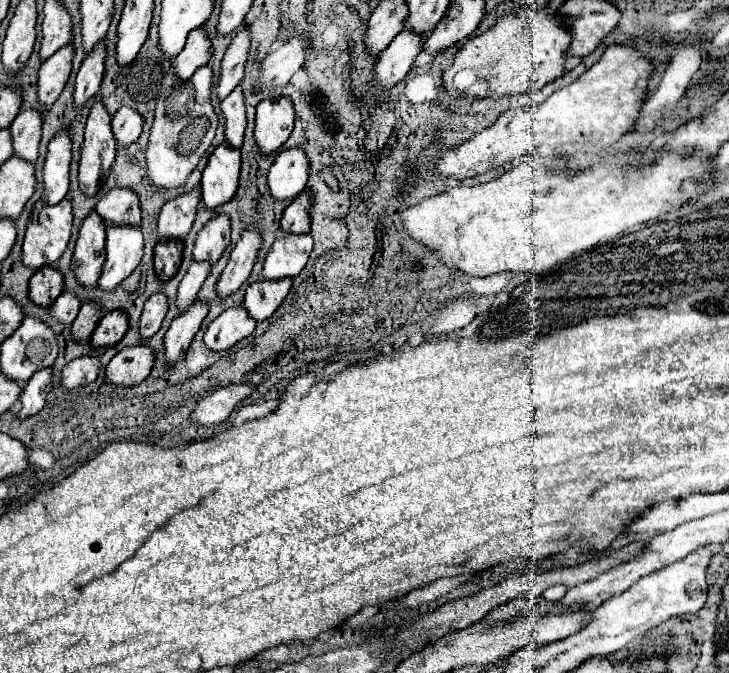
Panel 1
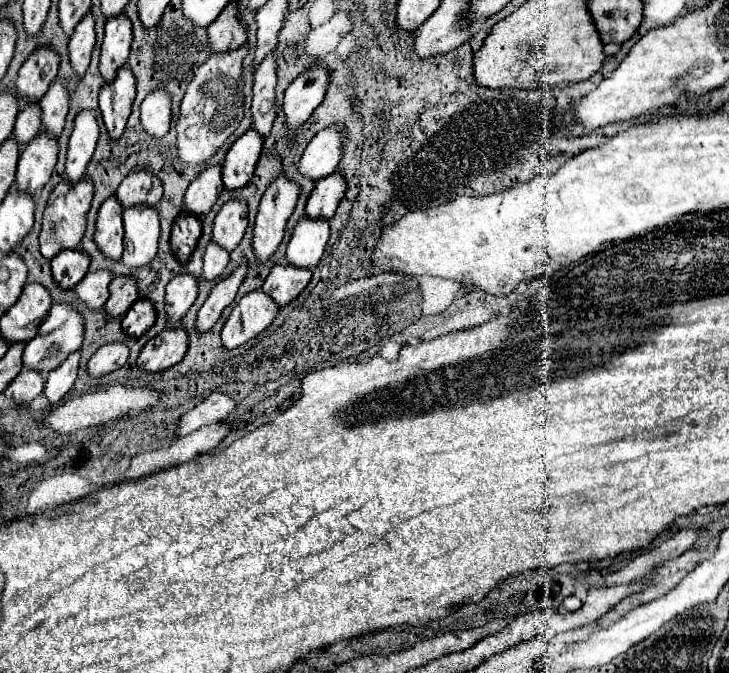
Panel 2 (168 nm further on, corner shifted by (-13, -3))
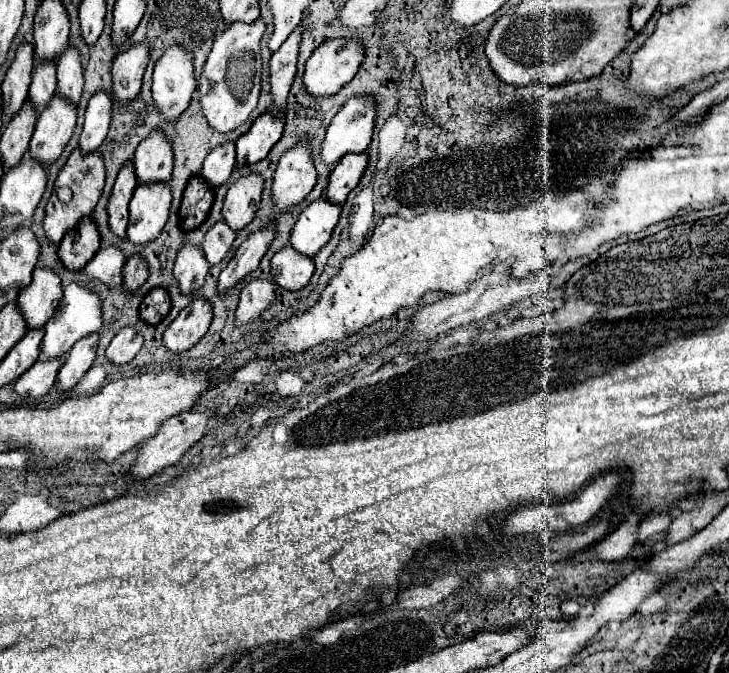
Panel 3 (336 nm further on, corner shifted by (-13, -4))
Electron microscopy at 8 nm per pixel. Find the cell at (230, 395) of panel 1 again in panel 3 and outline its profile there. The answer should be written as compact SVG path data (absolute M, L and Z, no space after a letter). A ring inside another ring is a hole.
M185 411L179 413L175 417L169 417L157 431L155 437L147 439L141 449L139 449L139 457L137 463L131 467L131 475L137 479L147 479L159 471L163 471L165 467L171 467L175 463L179 463L179 459L191 449L191 445L195 445L209 429L209 421L215 413L213 411Z

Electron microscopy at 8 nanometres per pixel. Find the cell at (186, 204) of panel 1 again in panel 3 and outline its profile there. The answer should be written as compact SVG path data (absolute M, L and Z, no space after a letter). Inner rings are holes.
M223 143L221 147L213 149L205 163L203 163L203 171L201 177L205 179L205 183L211 189L221 187L223 183L227 183L229 175L233 173L235 167L235 145L233 143Z

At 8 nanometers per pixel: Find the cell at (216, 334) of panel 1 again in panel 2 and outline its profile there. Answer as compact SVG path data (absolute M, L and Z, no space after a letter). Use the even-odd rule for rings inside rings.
M253 290L245 294L239 300L239 304L231 310L223 326L221 332L223 346L237 348L249 342L273 322L277 312L279 312L277 304L263 290Z

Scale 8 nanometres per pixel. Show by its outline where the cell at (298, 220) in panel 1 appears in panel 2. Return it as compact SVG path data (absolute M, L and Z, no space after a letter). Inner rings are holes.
M335 172L333 176L321 178L315 182L315 190L311 192L311 198L307 202L307 216L309 218L333 218L341 198L345 196L345 178Z

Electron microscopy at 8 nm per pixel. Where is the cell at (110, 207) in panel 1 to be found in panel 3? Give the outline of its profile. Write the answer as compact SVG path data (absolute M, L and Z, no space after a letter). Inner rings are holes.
M161 133L143 139L133 157L137 183L167 183L173 169L173 153L169 141Z

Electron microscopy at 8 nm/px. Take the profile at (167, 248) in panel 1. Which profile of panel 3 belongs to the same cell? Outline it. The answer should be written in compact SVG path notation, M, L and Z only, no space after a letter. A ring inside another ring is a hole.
M193 177L187 183L187 189L183 193L183 201L179 207L179 223L185 233L191 229L197 229L209 215L209 209L213 205L213 191L201 183L201 177Z

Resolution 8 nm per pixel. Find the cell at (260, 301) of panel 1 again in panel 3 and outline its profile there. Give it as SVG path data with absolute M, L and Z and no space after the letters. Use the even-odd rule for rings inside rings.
M285 247L271 259L271 277L285 291L303 289L315 271L313 259L305 259L305 255L297 255L293 247Z

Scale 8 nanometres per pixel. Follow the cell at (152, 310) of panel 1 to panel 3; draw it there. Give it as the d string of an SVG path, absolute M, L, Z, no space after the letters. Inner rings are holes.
M185 245L185 249L179 251L179 255L175 259L173 275L175 275L175 279L179 283L179 291L183 295L191 295L205 285L205 275L209 271L209 263L203 257L205 255L203 255L201 247Z

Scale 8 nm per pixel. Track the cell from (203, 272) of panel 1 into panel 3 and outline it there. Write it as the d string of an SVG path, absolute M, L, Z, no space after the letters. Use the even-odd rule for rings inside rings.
M223 221L215 223L207 231L207 235L203 239L203 245L201 245L209 265L219 265L227 257L233 241L235 241L235 233L227 227L227 223L223 223Z

